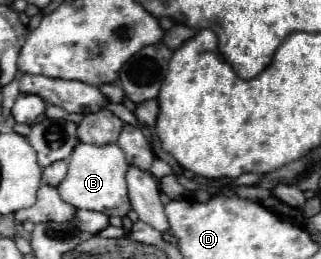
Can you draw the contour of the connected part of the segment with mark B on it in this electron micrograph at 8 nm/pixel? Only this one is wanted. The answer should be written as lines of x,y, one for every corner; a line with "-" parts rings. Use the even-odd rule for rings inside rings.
79,143
69,159
69,171
63,183
57,187
63,201
77,209
89,209
89,211
101,211
107,215
119,215
125,217
131,211
129,199
127,199
127,159
123,149
119,145
87,145

